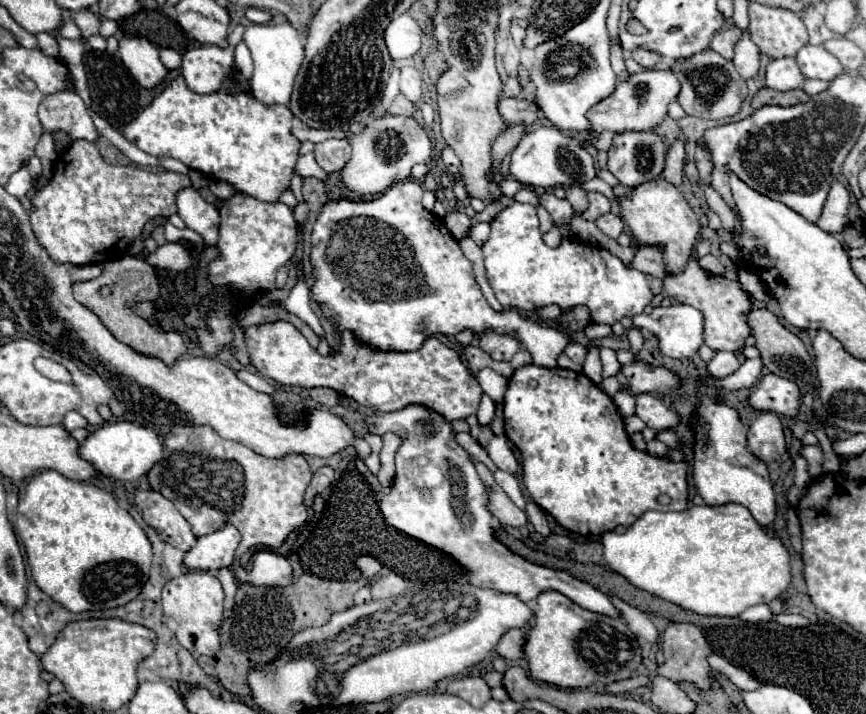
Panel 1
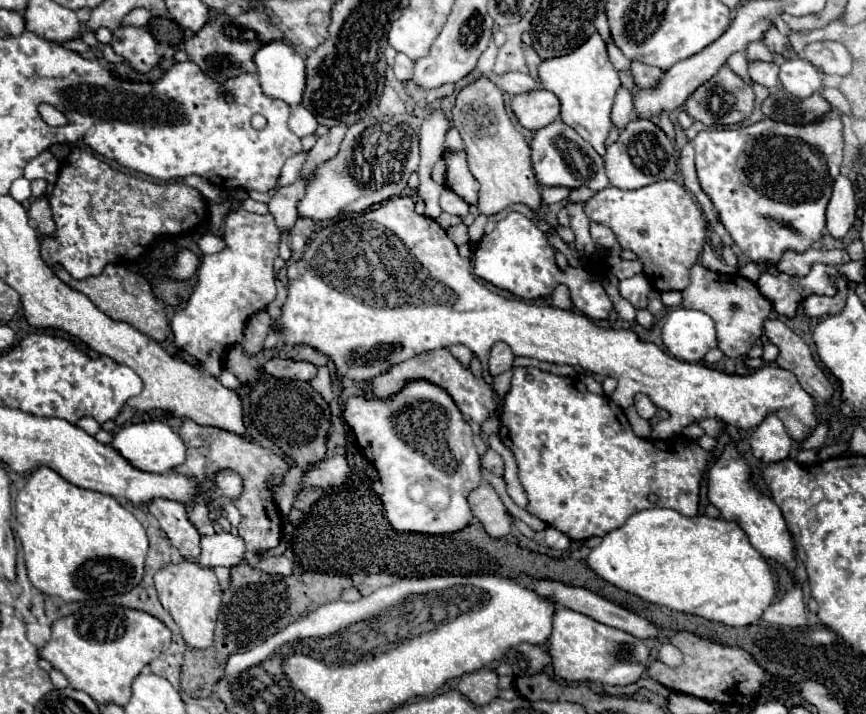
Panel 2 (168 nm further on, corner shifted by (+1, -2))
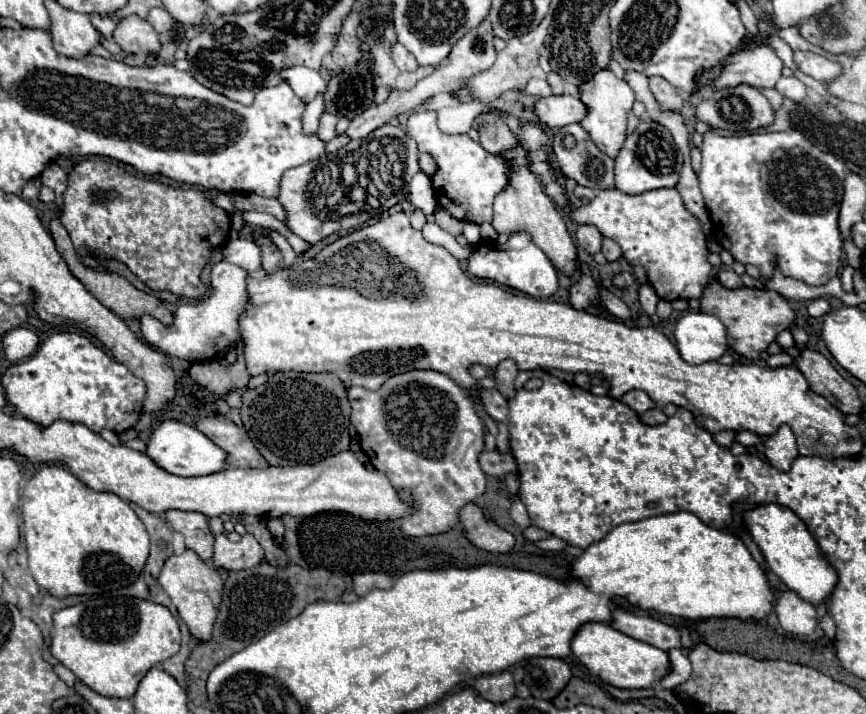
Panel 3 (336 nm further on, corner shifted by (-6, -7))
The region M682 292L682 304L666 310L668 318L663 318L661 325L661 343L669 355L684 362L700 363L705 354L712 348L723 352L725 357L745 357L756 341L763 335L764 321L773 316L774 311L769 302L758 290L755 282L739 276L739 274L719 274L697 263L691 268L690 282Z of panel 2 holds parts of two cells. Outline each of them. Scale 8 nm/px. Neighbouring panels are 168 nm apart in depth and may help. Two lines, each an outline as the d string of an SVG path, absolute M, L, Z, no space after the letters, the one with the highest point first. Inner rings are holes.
M697 263L691 268L690 282L682 292L683 308L699 310L714 321L718 349L725 357L745 357L763 335L764 321L773 316L769 302L758 290L755 282L739 274L719 274Z
M673 307L661 325L661 343L669 355L684 362L700 363L705 354L717 348L712 318L699 310Z

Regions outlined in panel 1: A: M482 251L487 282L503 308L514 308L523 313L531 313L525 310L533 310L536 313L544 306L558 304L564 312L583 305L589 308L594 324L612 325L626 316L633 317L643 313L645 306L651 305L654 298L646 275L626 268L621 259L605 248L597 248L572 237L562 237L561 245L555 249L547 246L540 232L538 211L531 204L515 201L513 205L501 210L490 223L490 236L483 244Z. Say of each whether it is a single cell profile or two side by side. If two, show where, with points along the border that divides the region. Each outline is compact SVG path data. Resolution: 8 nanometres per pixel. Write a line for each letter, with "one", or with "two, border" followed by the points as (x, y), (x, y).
A: one

